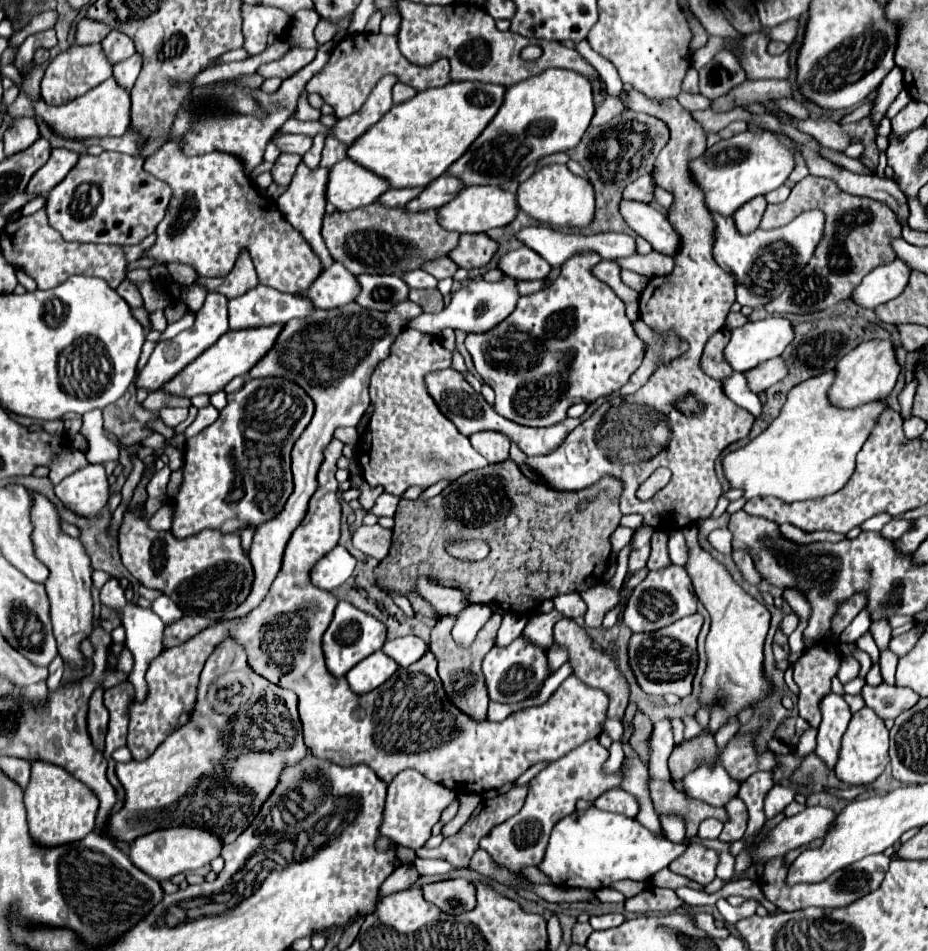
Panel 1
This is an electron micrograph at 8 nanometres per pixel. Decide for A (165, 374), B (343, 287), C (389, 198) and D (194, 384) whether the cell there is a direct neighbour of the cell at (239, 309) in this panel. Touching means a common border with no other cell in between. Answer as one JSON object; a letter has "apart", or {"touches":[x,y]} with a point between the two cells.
{"A":{"touches":[228,313]},"B":{"touches":[310,299]},"C":"apart","D":{"touches":[255,328]}}

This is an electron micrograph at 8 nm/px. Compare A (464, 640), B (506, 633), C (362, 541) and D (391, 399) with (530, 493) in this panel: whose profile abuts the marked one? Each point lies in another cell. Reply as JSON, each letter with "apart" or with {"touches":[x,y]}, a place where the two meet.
{"A":{"touches":[481,604]},"B":{"touches":[518,614]},"C":{"touches":[389,546]},"D":{"touches":[469,472]}}

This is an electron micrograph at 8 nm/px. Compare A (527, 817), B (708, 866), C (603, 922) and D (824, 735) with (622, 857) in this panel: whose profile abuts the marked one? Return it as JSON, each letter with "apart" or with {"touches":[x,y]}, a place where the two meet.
{"A":{"touches":[550,835]},"B":{"touches":[679,855]},"C":"apart","D":"apart"}

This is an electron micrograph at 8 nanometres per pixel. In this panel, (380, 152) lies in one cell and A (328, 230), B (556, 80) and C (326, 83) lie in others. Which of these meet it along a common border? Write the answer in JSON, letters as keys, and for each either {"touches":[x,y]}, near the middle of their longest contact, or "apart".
{"A":"apart","B":{"touches":[480,133]},"C":{"touches":[434,87]}}

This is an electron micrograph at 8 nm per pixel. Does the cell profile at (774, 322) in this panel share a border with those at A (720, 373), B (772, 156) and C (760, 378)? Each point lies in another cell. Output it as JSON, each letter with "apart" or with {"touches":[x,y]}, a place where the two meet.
{"A":{"touches":[724,357]},"B":"apart","C":{"touches":[761,363]}}

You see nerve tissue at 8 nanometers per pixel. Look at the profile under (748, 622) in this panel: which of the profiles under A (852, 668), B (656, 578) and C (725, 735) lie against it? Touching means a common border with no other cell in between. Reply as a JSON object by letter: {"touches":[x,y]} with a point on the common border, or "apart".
{"A":"apart","B":{"touches":[691,583]},"C":{"touches":[726,722]}}

